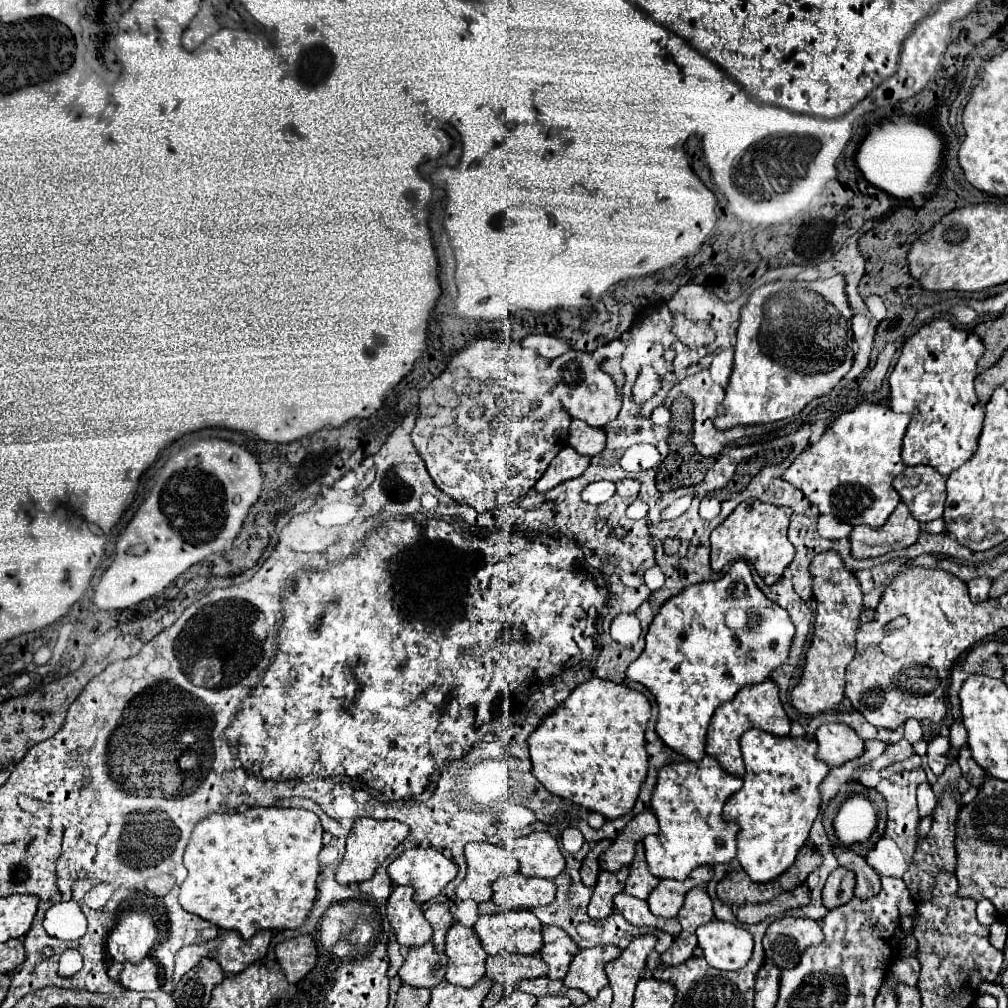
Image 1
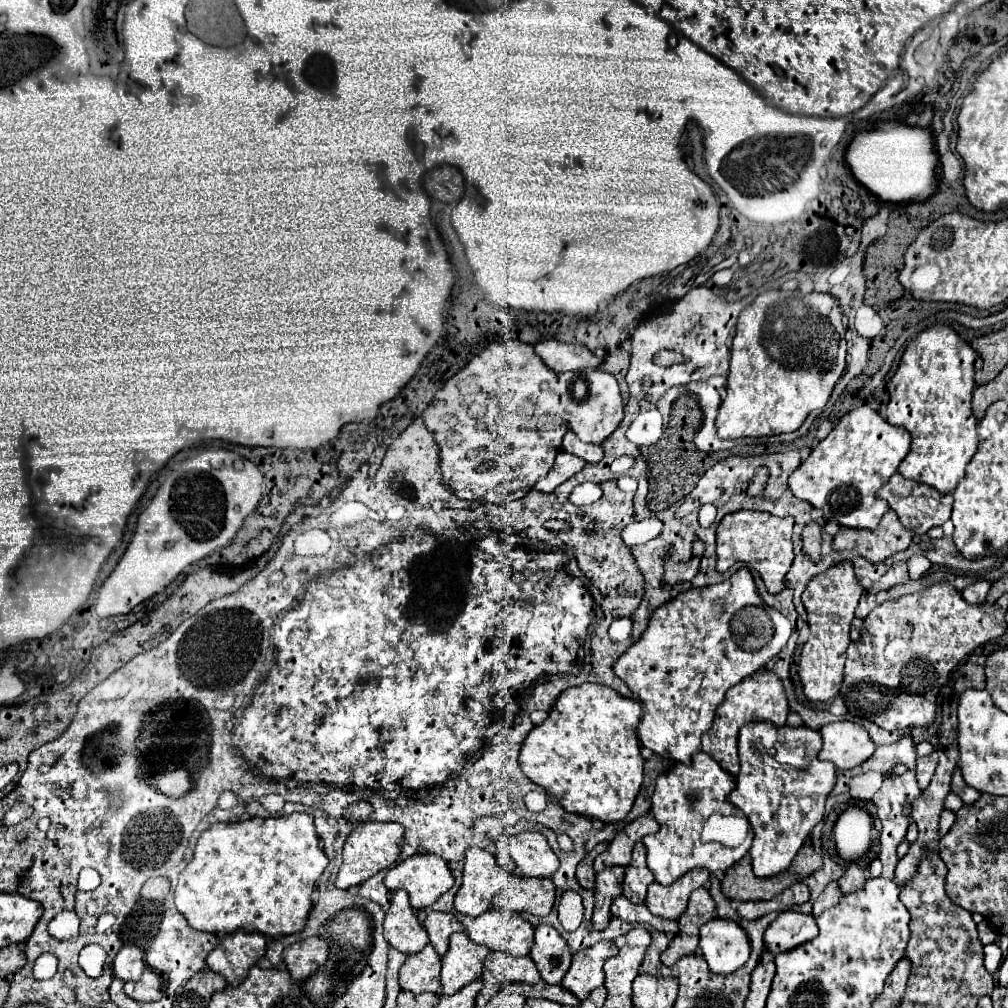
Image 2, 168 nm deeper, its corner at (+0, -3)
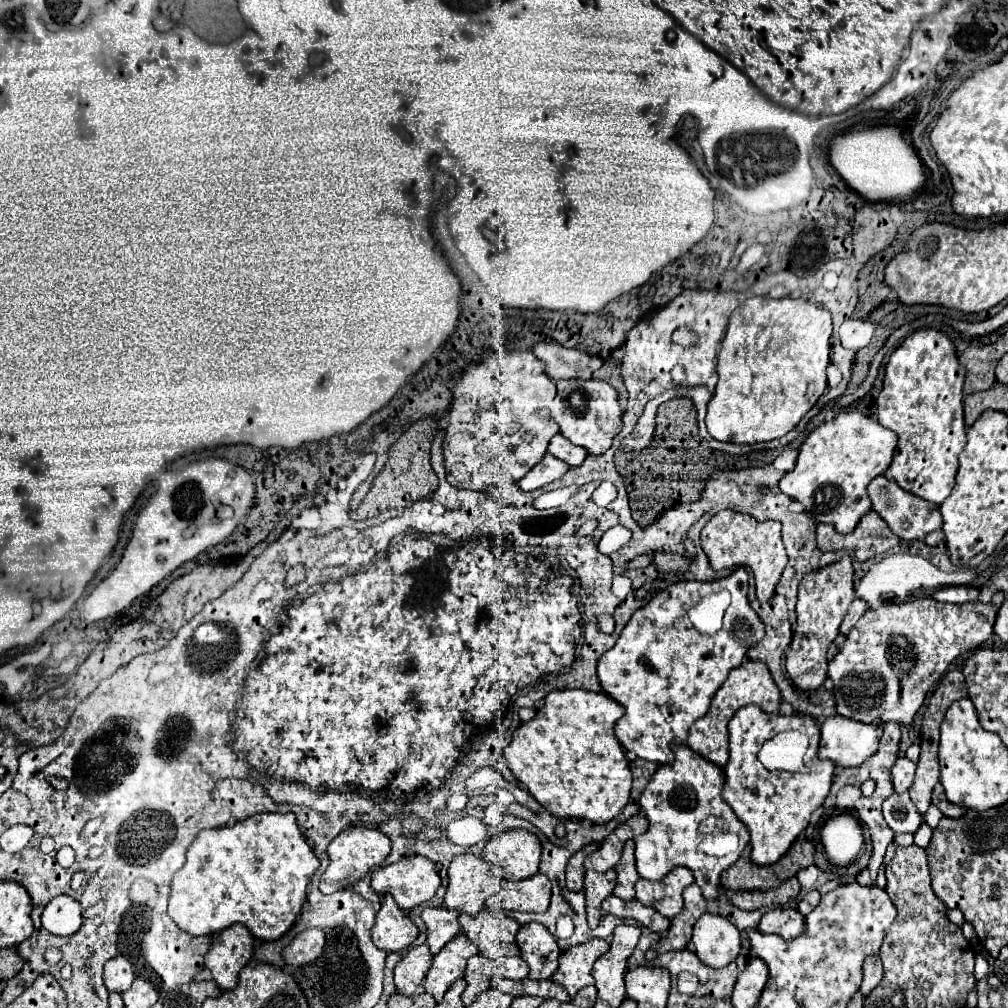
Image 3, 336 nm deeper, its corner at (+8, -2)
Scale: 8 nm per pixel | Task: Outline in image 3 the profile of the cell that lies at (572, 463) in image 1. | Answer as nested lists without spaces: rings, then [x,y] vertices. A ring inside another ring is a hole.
[[[546,454],[524,478],[520,478],[516,484],[522,490],[536,490],[544,484],[554,482],[556,478],[562,478],[566,474],[568,466],[564,462],[560,462],[558,458],[552,458],[550,454]]]

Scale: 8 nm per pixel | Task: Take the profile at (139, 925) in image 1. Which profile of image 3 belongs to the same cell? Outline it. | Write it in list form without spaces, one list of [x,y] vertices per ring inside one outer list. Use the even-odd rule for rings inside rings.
[[[116,956],[106,962],[104,986],[108,988],[108,992],[122,994],[132,986],[132,980],[134,980],[134,970],[132,970],[132,964],[128,962],[128,958]]]

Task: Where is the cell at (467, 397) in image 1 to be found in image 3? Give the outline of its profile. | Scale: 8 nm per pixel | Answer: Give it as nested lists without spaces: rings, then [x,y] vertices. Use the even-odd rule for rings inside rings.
[[[496,352],[486,362],[468,366],[458,384],[454,386],[452,406],[450,406],[450,426],[444,438],[444,460],[448,482],[456,488],[468,488],[484,492],[488,486],[514,484],[534,464],[546,454],[546,446],[554,434],[558,434],[558,424],[552,422],[548,406],[556,396],[554,382],[546,376],[544,364],[532,352]]]

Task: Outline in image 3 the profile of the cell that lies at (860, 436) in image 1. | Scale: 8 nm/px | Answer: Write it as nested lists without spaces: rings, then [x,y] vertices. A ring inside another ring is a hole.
[[[842,412],[834,420],[816,426],[796,460],[796,468],[780,480],[780,490],[804,504],[816,522],[828,522],[836,532],[848,534],[860,518],[872,510],[866,486],[892,462],[898,436],[862,412]]]

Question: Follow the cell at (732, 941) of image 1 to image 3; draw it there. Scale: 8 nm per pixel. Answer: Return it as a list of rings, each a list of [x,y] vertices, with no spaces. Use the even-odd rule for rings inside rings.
[[[704,914],[696,922],[692,944],[696,956],[710,968],[728,966],[740,952],[740,930],[720,914]]]

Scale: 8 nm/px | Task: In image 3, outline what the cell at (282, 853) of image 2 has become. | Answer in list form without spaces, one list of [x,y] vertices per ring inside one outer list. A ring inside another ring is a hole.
[[[256,814],[246,818],[244,822],[236,822],[234,826],[224,826],[224,828],[212,828],[212,830],[202,830],[196,840],[192,842],[192,846],[188,848],[186,854],[186,864],[174,874],[172,878],[172,894],[170,894],[170,904],[168,904],[168,916],[188,934],[194,936],[202,936],[202,934],[214,934],[220,930],[226,930],[232,924],[244,924],[256,938],[260,940],[278,940],[286,930],[290,930],[290,926],[296,922],[296,916],[302,910],[302,904],[306,902],[306,888],[310,882],[310,876],[316,872],[316,868],[320,866],[316,854],[312,852],[312,848],[306,844],[304,836],[298,830],[296,818],[294,814]]]

